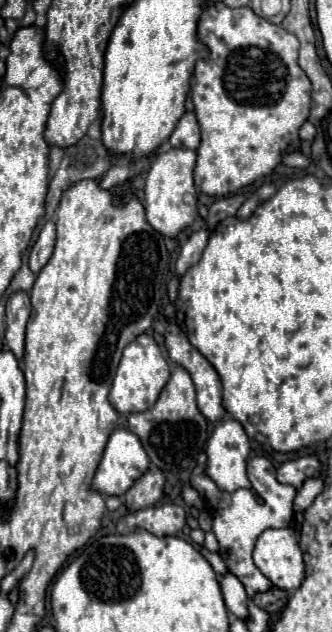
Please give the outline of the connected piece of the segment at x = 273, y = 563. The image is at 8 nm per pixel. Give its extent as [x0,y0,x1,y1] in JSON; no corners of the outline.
[254,529,304,591]

